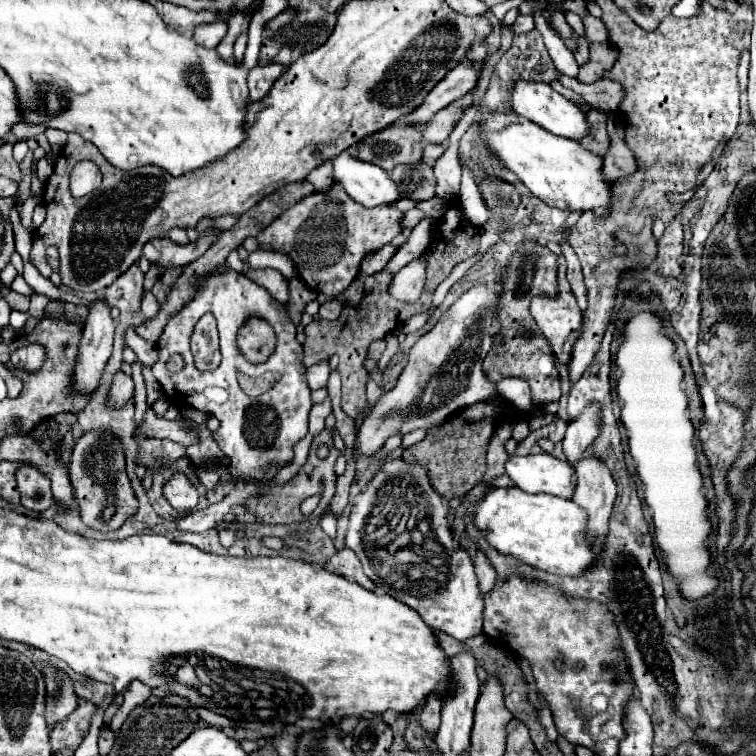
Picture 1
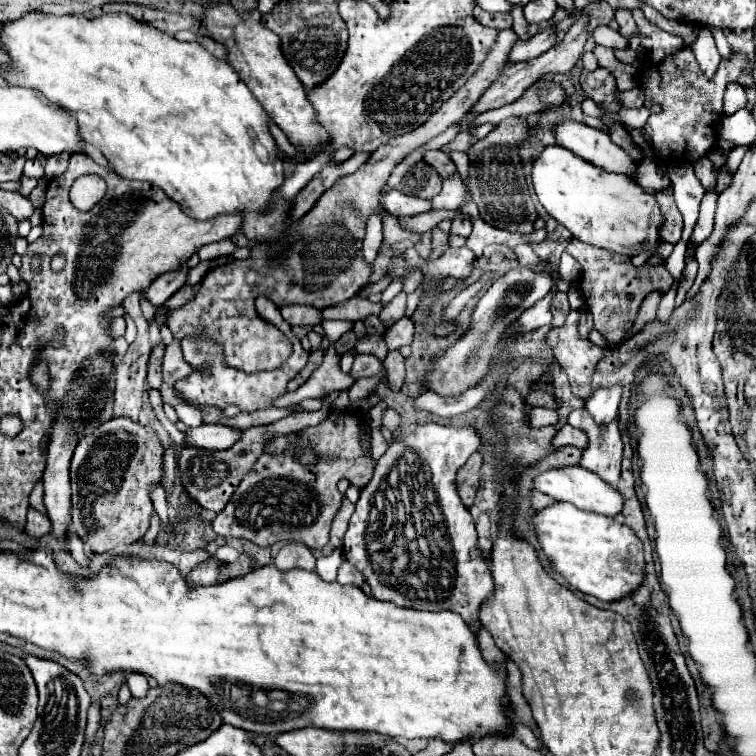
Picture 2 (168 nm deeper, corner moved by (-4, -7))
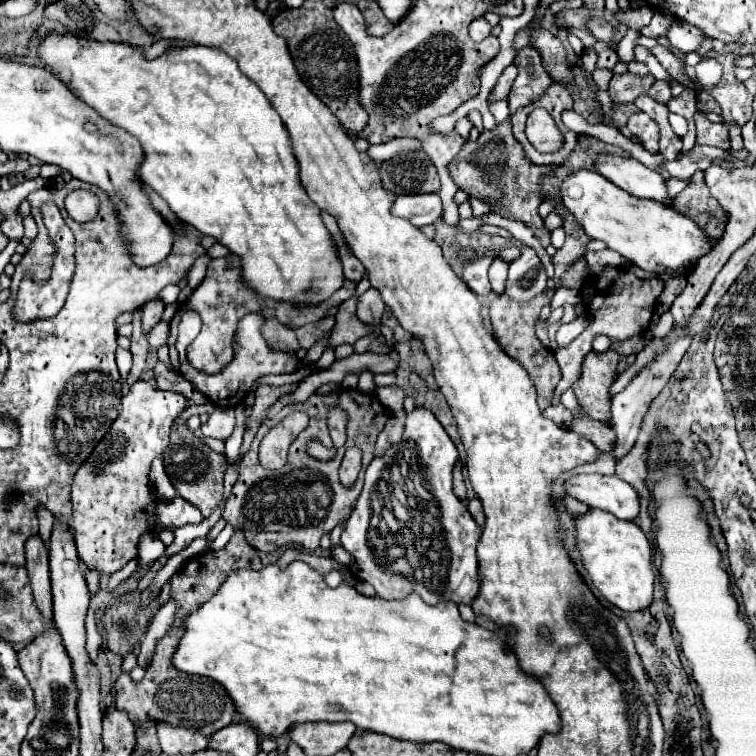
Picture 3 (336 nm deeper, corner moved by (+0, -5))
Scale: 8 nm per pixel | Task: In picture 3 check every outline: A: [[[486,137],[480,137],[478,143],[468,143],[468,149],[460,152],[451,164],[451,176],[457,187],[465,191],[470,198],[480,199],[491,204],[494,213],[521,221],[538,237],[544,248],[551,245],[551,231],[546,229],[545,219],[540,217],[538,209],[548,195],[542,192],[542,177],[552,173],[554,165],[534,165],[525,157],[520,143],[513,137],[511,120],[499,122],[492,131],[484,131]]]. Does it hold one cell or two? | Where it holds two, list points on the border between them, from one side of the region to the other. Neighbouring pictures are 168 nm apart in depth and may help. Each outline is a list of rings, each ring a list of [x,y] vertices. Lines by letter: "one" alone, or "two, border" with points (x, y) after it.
A: one

